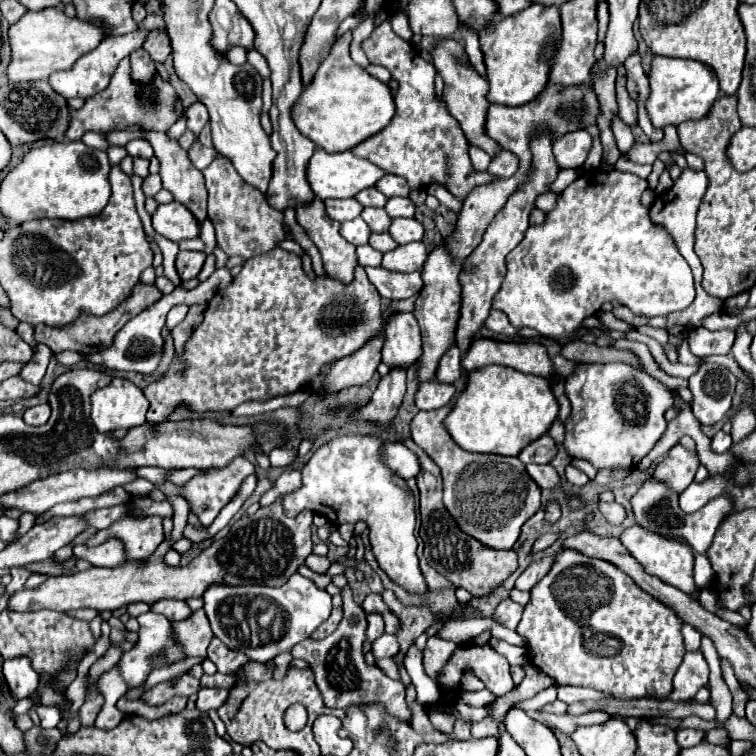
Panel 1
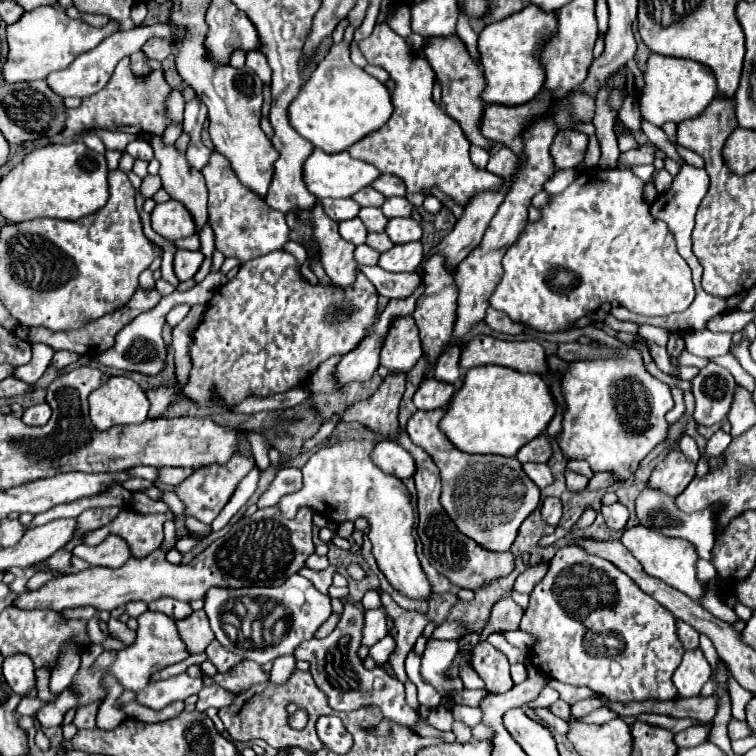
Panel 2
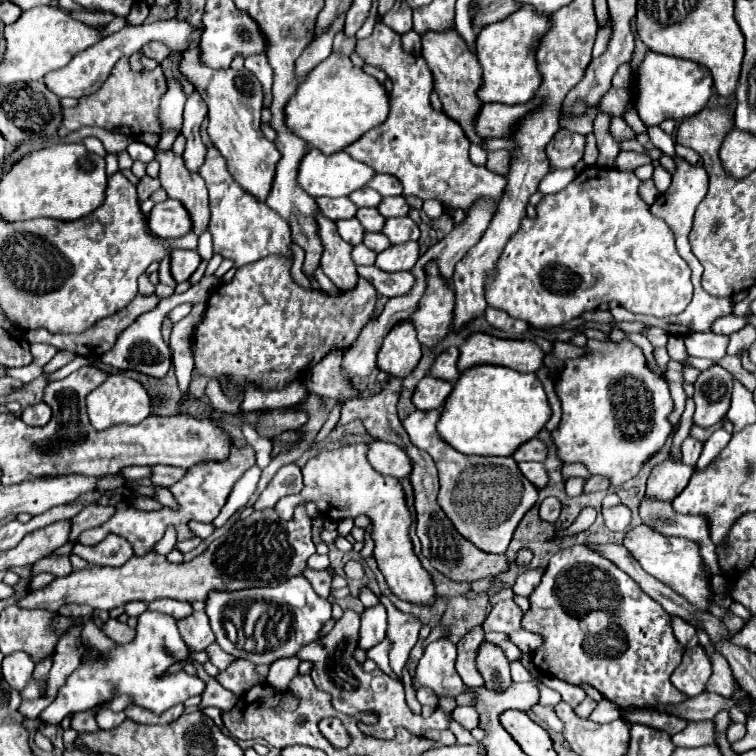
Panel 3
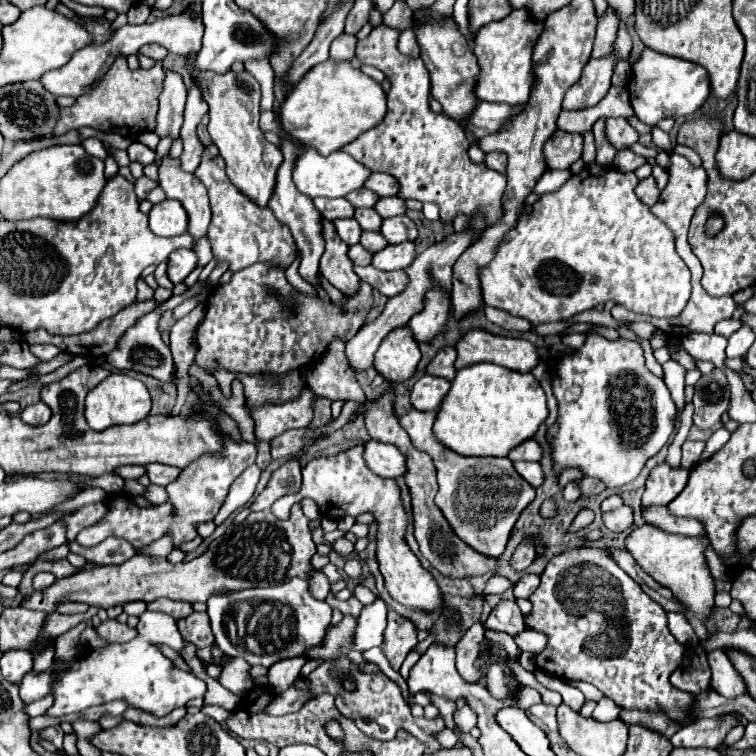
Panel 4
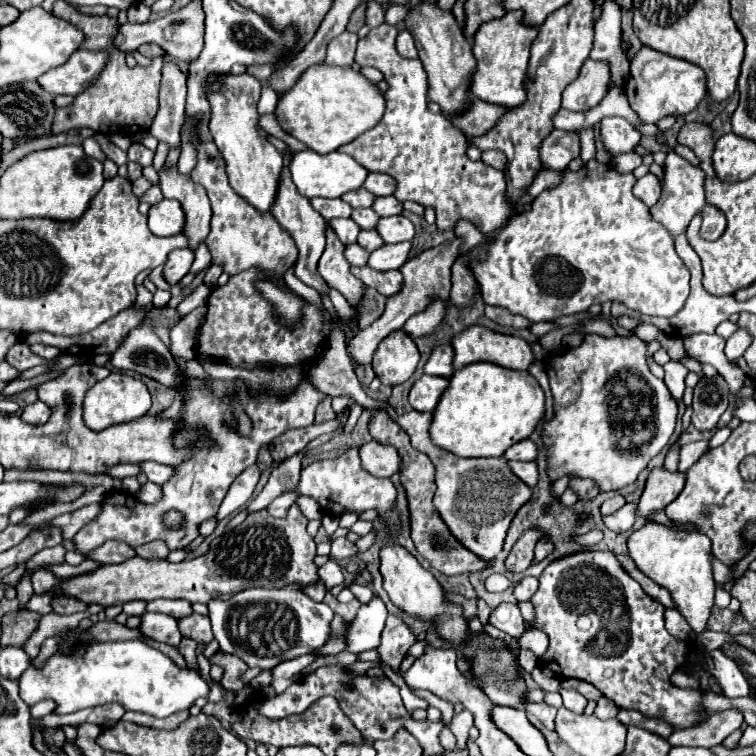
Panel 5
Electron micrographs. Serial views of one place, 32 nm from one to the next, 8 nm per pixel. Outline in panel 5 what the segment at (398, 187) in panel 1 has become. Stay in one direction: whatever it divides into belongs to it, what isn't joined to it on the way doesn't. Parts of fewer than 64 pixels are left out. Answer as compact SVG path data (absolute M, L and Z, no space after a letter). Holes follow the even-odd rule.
M370 172L364 182L364 188L376 196L390 196L396 192L396 180L392 180L392 176L388 176L388 174Z

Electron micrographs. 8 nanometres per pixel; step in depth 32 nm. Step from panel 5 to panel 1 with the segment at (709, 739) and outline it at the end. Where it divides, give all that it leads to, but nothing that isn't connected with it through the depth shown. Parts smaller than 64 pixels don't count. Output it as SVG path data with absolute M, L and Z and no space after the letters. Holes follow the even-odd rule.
M678 730L676 738L678 738L678 744L682 748L690 748L690 746L696 746L702 742L704 732L702 730Z

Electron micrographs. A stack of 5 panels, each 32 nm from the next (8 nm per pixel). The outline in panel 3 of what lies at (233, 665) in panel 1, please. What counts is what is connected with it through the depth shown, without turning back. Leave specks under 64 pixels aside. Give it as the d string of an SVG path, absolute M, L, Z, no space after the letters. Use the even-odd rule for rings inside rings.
M212 642L208 648L206 648L206 652L208 652L208 658L210 658L210 662L218 668L218 670L226 670L236 658L232 656L232 654L228 654L228 652L224 652L216 642Z

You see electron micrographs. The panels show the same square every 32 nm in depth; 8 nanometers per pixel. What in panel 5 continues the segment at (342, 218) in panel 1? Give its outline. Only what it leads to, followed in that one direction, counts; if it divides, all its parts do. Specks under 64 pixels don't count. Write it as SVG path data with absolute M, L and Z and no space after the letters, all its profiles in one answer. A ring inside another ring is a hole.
M316 198L310 200L312 206L324 216L324 220L334 220L334 218L348 218L352 214L352 206L348 202L344 202L342 198L336 200L324 200L324 198Z

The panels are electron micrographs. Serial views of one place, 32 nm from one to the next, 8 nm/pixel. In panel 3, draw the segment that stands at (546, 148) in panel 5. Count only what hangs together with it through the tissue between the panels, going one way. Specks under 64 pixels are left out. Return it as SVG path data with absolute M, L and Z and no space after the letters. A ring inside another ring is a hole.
M560 128L548 144L548 158L552 168L574 168L576 162L582 160L584 144L586 136L576 132L564 132L564 128Z

